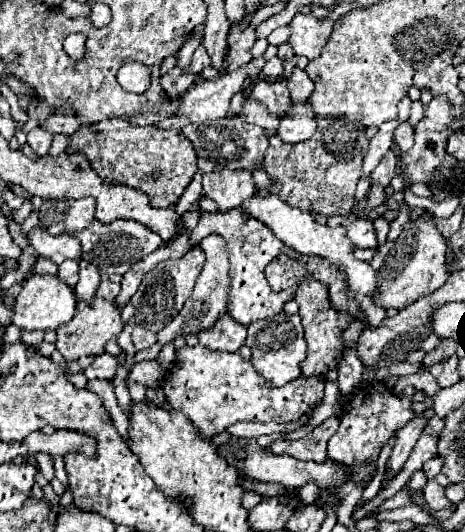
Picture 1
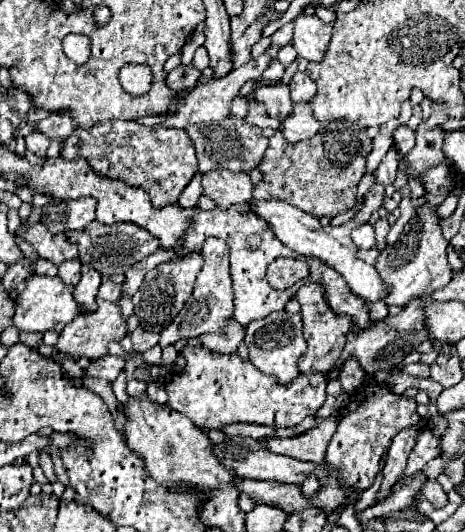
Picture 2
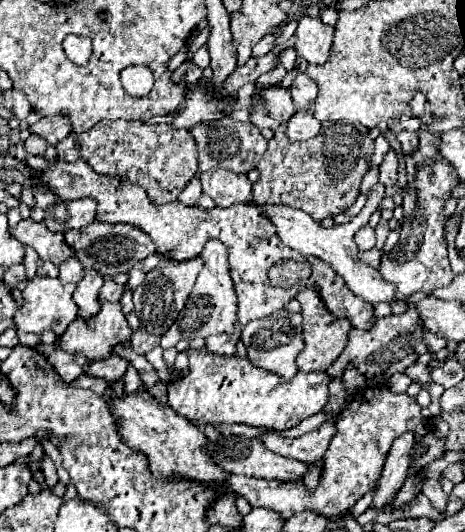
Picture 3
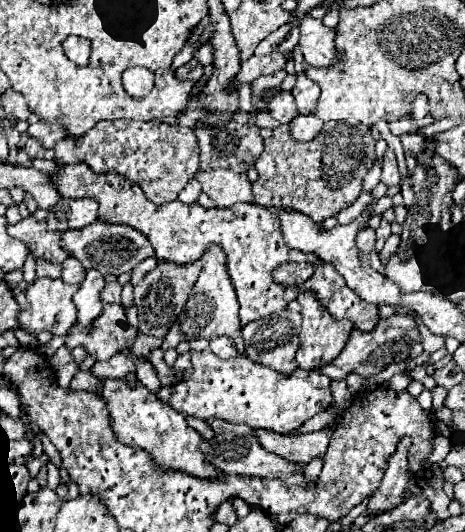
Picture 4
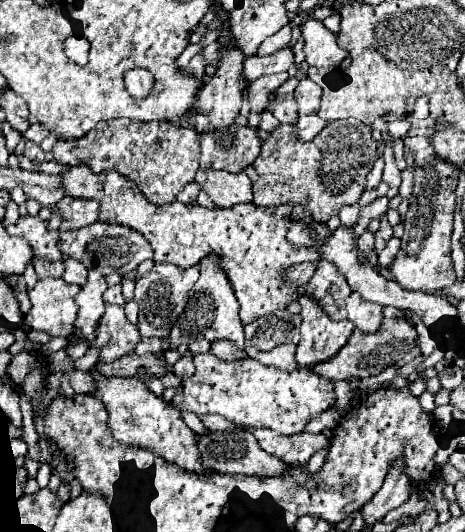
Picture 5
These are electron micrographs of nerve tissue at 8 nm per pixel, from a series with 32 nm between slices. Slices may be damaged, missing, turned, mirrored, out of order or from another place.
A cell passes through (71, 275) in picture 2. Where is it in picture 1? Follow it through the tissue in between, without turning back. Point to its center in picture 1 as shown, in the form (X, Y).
(69, 273)

